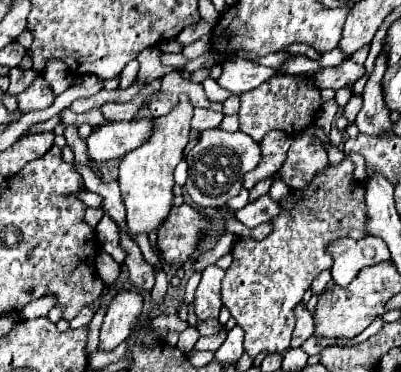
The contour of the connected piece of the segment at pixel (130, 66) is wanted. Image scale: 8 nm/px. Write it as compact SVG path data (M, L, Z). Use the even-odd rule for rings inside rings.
M137 59L128 62L120 74L120 83L117 90L127 89L135 80L138 70L139 62Z

